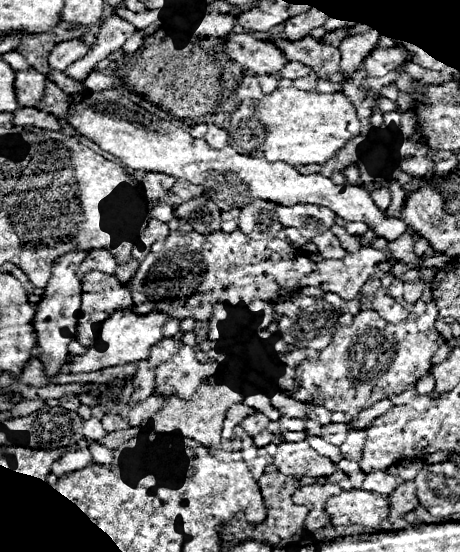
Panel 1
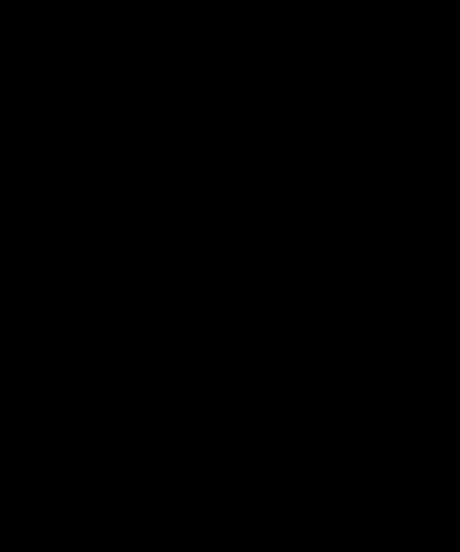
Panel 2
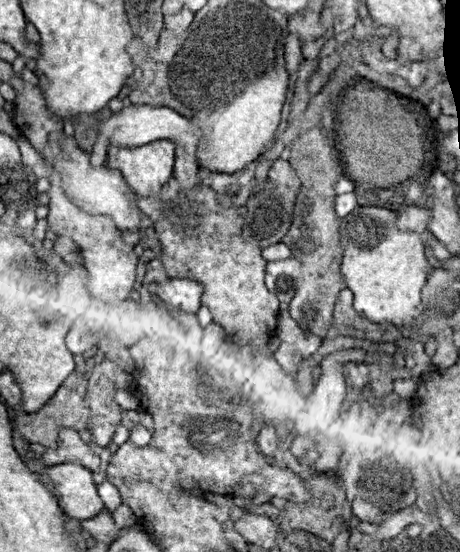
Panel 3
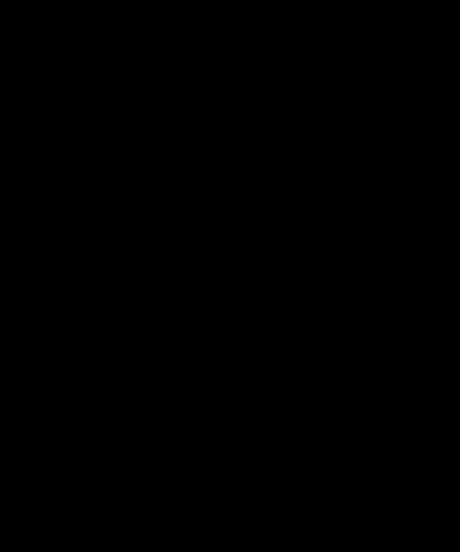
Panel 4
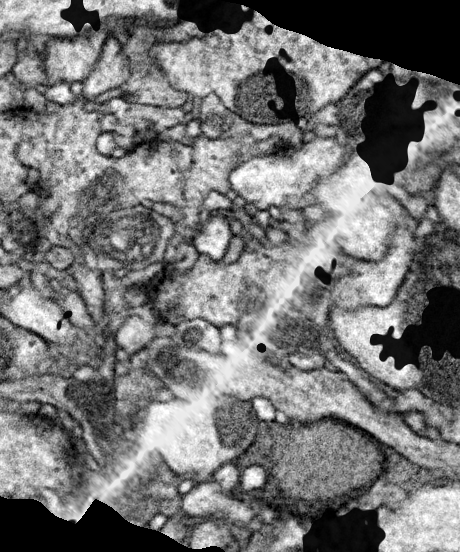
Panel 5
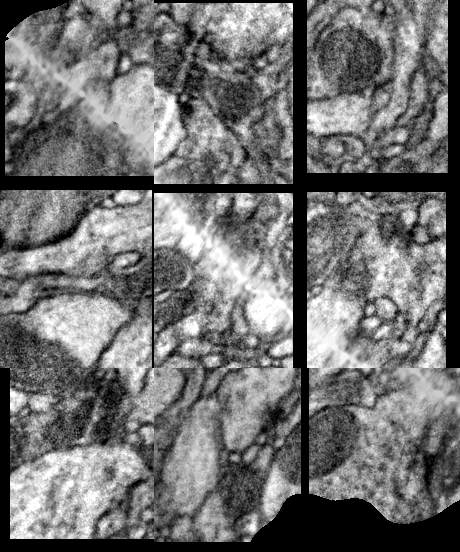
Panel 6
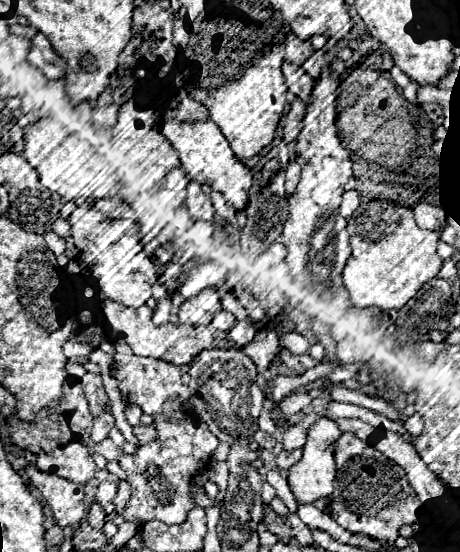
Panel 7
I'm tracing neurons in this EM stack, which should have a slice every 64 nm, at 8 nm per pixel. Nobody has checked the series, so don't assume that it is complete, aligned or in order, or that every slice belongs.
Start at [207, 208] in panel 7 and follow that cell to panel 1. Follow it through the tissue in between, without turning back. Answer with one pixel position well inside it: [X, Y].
[101, 259]

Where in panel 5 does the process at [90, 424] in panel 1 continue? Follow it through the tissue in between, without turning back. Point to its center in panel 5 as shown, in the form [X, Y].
[327, 116]

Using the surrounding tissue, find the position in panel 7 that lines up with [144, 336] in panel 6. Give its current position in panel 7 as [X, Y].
[213, 167]

